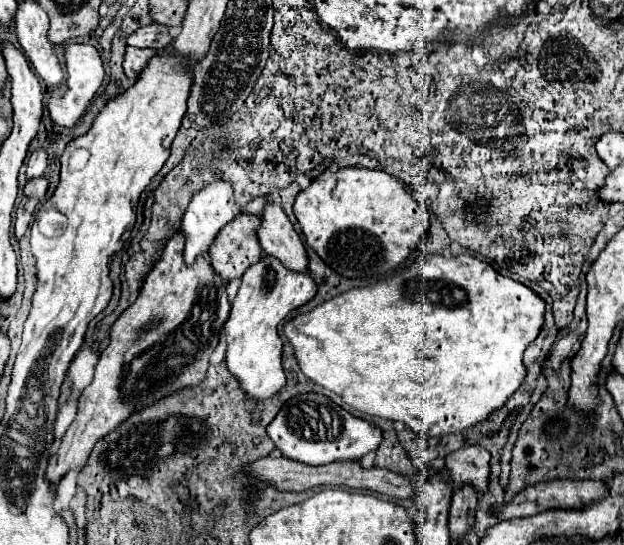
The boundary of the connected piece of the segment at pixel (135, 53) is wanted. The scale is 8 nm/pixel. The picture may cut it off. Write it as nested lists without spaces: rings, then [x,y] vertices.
[[[126,47],[126,55],[124,55],[124,73],[130,81],[134,81],[138,77],[138,73],[142,71],[142,67],[148,63],[150,55],[154,55],[152,49],[136,49],[136,47]]]

